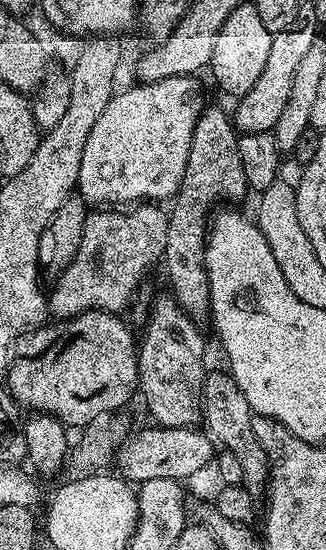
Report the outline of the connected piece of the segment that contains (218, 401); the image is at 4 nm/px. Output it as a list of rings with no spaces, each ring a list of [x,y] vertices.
[[[229,372],[223,374],[206,373],[205,381],[201,383],[201,413],[204,421],[209,421],[207,433],[218,447],[229,450],[238,458],[243,471],[241,485],[251,492],[254,500],[260,499],[266,493],[269,485],[269,461],[267,452],[263,452],[263,444],[251,429],[251,420],[255,416],[247,402],[246,396],[240,391],[239,384]]]

